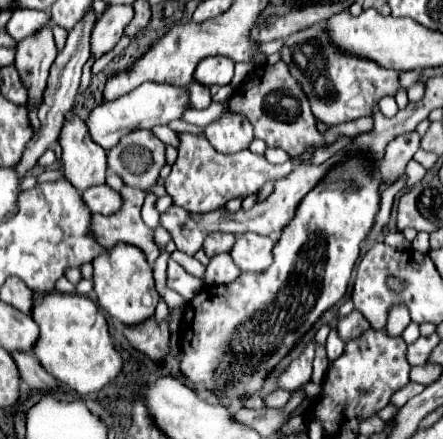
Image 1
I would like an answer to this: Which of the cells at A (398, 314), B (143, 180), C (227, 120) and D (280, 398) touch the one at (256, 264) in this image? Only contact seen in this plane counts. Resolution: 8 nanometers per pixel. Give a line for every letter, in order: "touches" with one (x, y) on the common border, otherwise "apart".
A: apart
B: apart
C: apart
D: apart

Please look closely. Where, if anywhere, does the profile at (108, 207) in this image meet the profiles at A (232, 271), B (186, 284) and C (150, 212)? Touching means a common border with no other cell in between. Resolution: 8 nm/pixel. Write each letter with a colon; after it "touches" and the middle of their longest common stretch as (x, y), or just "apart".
A: apart
B: apart
C: apart

